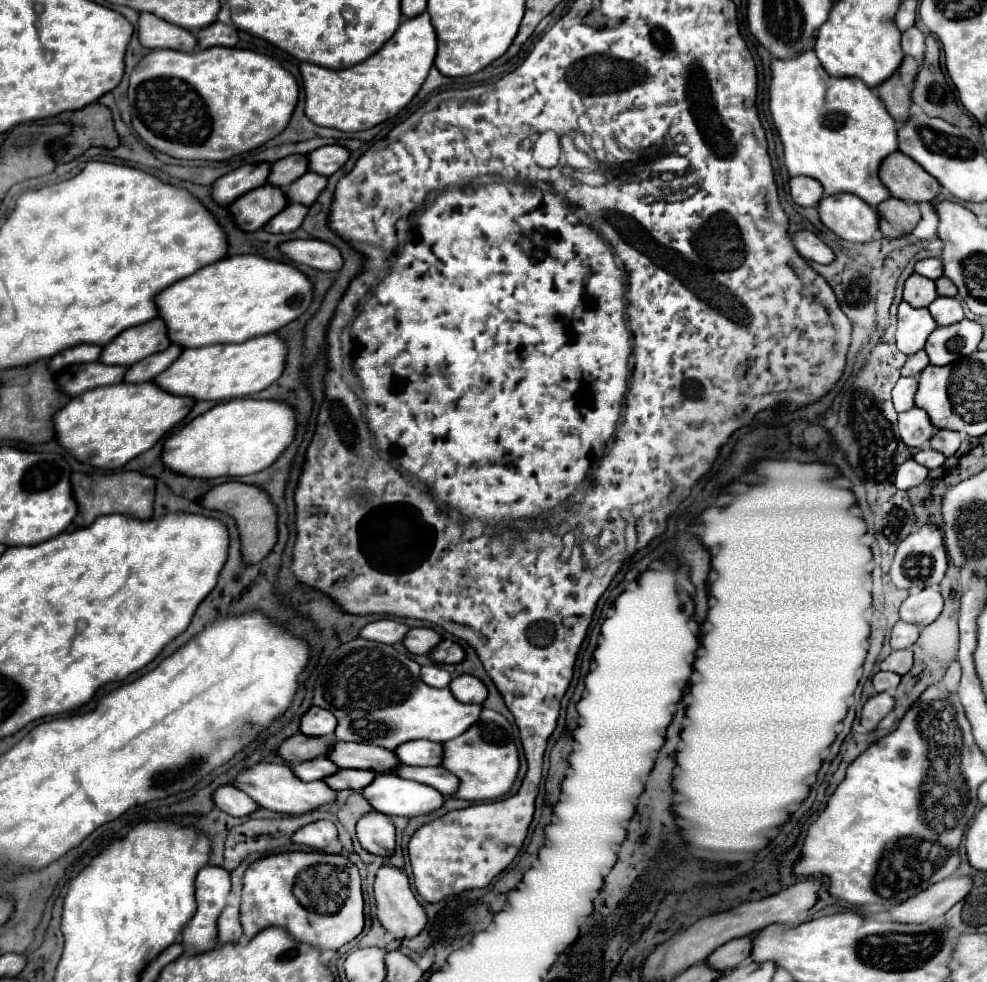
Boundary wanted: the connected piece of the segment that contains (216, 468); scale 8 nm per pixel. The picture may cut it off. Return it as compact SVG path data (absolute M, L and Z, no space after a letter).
M236 398L210 408L174 432L162 452L172 470L192 478L246 476L272 466L296 438L296 408L278 400Z

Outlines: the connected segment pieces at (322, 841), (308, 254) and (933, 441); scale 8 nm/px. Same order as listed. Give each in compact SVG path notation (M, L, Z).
M318 820L318 822L312 822L304 828L300 828L294 836L292 836L292 842L296 844L304 844L312 850L324 850L330 842L334 842L338 838L336 834L336 826L332 824L332 820Z
M290 240L280 244L280 250L294 262L306 264L310 268L322 270L322 272L338 272L344 264L344 258L340 250L322 240Z
M936 430L934 436L928 440L928 446L942 452L944 456L952 456L962 442L962 434L954 430Z

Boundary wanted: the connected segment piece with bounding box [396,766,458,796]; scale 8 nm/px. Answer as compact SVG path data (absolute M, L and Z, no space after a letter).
M400 766L396 770L396 776L406 778L406 780L416 780L420 784L428 784L436 788L444 796L454 796L458 790L458 778L448 772L438 768L416 768L416 766Z

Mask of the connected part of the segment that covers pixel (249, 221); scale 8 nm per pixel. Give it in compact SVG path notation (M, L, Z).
M264 184L232 202L230 212L234 214L234 220L242 230L252 232L264 228L266 222L270 222L270 218L274 218L280 210L284 210L286 204L288 198L284 198L282 190Z

